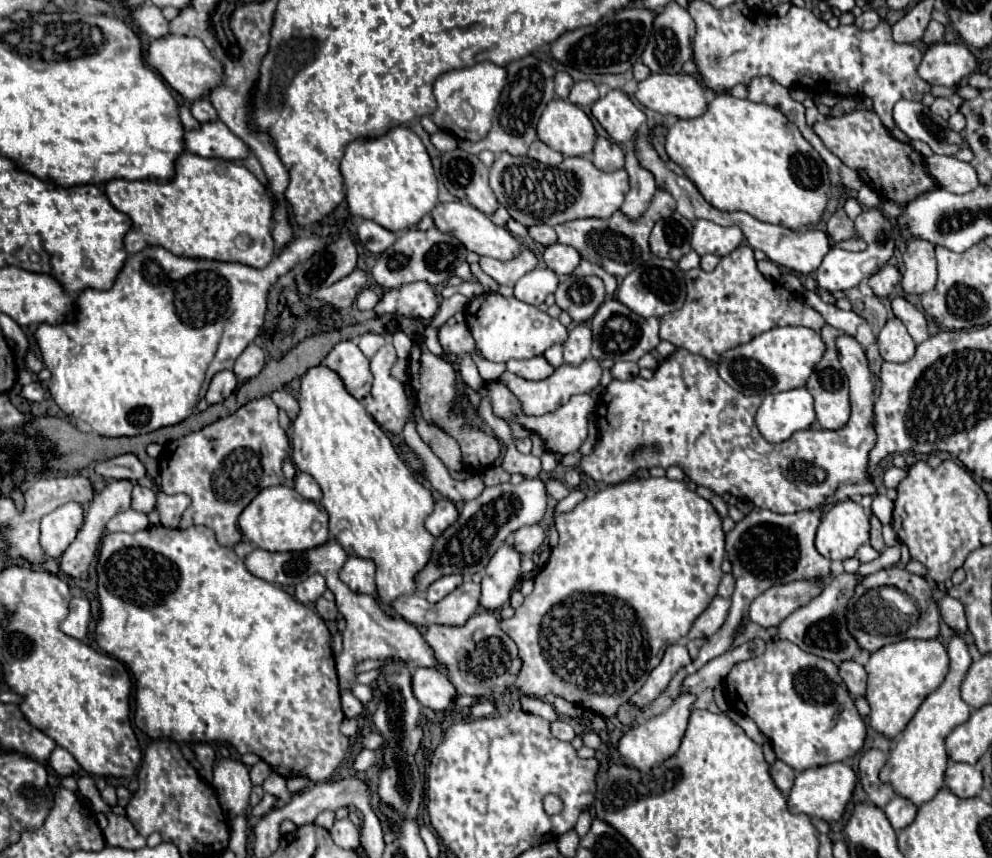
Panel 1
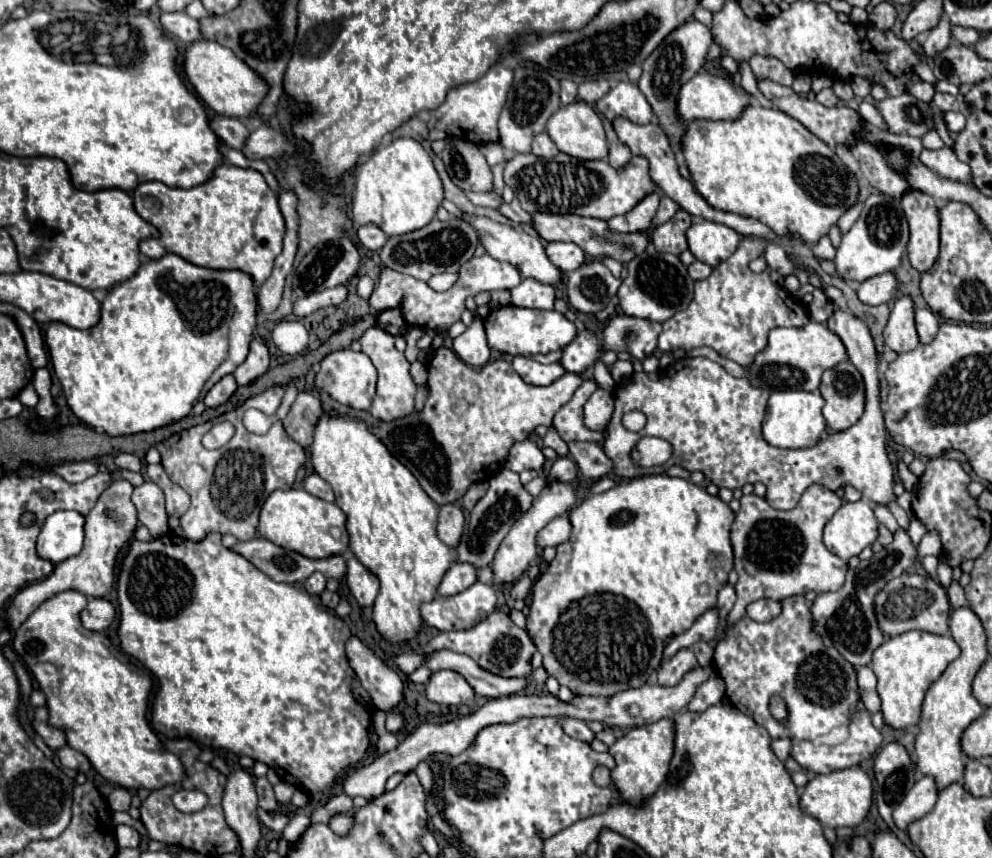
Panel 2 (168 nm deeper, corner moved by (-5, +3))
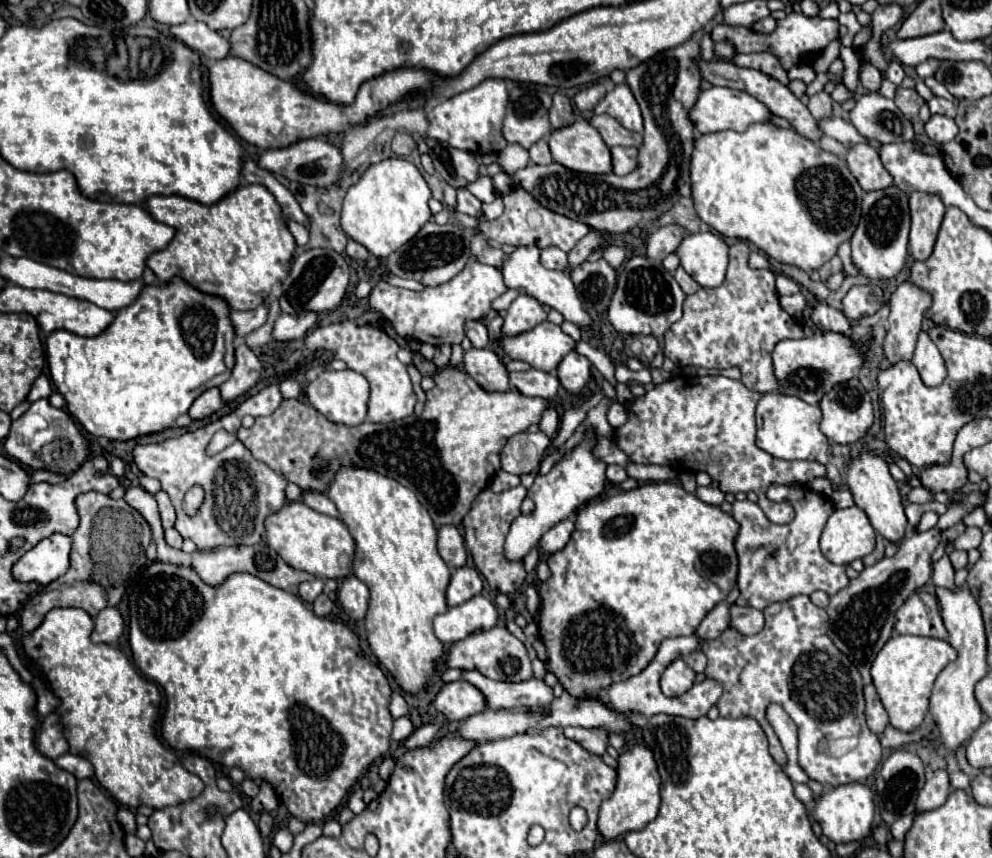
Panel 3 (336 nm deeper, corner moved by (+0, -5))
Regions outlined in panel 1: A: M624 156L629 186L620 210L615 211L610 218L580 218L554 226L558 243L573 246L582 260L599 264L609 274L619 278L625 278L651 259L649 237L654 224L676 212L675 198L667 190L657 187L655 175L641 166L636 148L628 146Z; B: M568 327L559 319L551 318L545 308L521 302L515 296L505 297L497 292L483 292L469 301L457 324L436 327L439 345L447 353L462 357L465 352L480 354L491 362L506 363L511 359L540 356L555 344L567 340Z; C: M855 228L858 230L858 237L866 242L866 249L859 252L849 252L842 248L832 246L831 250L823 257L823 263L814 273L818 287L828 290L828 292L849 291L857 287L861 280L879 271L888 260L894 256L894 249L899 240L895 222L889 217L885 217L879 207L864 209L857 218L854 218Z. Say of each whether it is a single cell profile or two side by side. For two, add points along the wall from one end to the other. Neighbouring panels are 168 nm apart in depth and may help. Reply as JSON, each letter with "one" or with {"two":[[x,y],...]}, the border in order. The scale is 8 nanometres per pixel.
{"A":{"two":[[658,188],[651,196],[648,205],[636,218],[630,218],[620,210]]},"B":{"two":[[462,319],[473,338],[477,353]]},"C":"one"}

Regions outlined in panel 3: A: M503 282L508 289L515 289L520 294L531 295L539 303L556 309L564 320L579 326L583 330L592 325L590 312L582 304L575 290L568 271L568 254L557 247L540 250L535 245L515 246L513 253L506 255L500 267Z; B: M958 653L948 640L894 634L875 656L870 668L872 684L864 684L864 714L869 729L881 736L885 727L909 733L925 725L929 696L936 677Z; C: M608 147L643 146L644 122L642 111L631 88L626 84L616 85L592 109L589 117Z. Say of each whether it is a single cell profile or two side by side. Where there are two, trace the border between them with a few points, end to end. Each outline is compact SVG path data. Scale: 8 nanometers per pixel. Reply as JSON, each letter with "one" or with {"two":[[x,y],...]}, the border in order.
{"A":{"two":[[541,250],[539,259],[544,266],[567,271]]},"B":{"two":[[873,684],[878,699],[888,717],[888,725]]},"C":{"two":[[591,115],[610,114],[629,130],[634,130],[641,134]]}}

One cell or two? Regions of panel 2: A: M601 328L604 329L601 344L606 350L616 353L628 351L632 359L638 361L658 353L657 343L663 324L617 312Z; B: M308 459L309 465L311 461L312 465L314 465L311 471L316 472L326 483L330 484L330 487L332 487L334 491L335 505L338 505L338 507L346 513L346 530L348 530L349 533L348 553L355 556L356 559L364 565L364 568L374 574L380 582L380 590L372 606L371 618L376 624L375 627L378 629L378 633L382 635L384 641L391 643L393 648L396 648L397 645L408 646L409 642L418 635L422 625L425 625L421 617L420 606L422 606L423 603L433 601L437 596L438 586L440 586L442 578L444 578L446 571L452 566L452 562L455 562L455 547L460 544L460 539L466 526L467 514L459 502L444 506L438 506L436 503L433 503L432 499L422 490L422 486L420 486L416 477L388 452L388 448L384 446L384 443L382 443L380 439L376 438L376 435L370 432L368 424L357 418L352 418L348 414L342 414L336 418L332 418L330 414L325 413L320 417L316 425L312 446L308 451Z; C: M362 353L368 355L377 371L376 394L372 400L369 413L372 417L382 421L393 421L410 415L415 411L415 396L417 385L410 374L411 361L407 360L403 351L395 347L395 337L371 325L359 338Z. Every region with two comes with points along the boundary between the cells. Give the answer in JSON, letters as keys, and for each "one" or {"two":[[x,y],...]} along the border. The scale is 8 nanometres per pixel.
{"A":"one","B":{"two":[[439,506],[436,523],[437,537],[454,550]]},"C":"one"}

